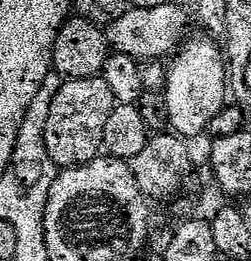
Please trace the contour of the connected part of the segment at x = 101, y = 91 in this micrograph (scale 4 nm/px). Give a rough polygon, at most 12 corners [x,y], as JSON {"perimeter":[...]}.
{"perimeter":[[101,75],[64,80],[45,115],[57,167],[100,156],[116,104]]}

